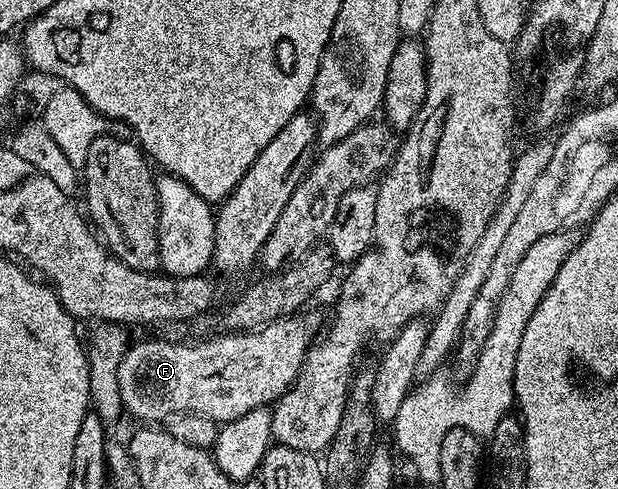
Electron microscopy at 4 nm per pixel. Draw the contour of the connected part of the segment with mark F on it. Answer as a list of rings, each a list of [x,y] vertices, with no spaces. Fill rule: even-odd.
[[[294,315],[286,320],[275,320],[269,324],[263,324],[260,328],[253,328],[246,332],[229,331],[227,334],[224,334],[228,336],[216,336],[213,340],[206,340],[202,344],[175,344],[172,340],[144,340],[141,344],[133,343],[128,351],[124,353],[122,362],[118,366],[118,390],[122,394],[125,413],[129,417],[137,416],[140,422],[160,422],[156,420],[164,419],[164,421],[167,421],[171,417],[186,412],[193,412],[217,422],[227,422],[242,418],[242,414],[250,414],[250,410],[255,408],[275,405],[276,401],[296,383],[296,378],[300,375],[300,369],[304,367],[314,343],[311,322],[300,319],[299,315]]]

